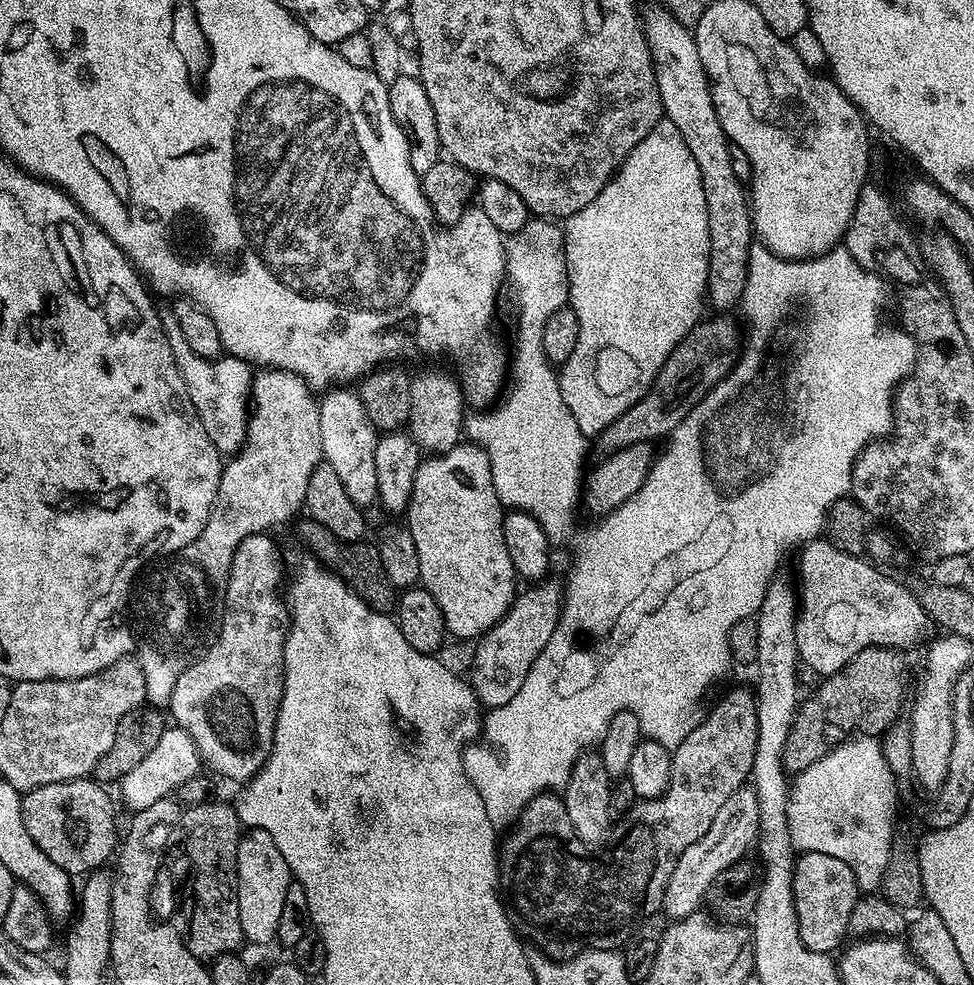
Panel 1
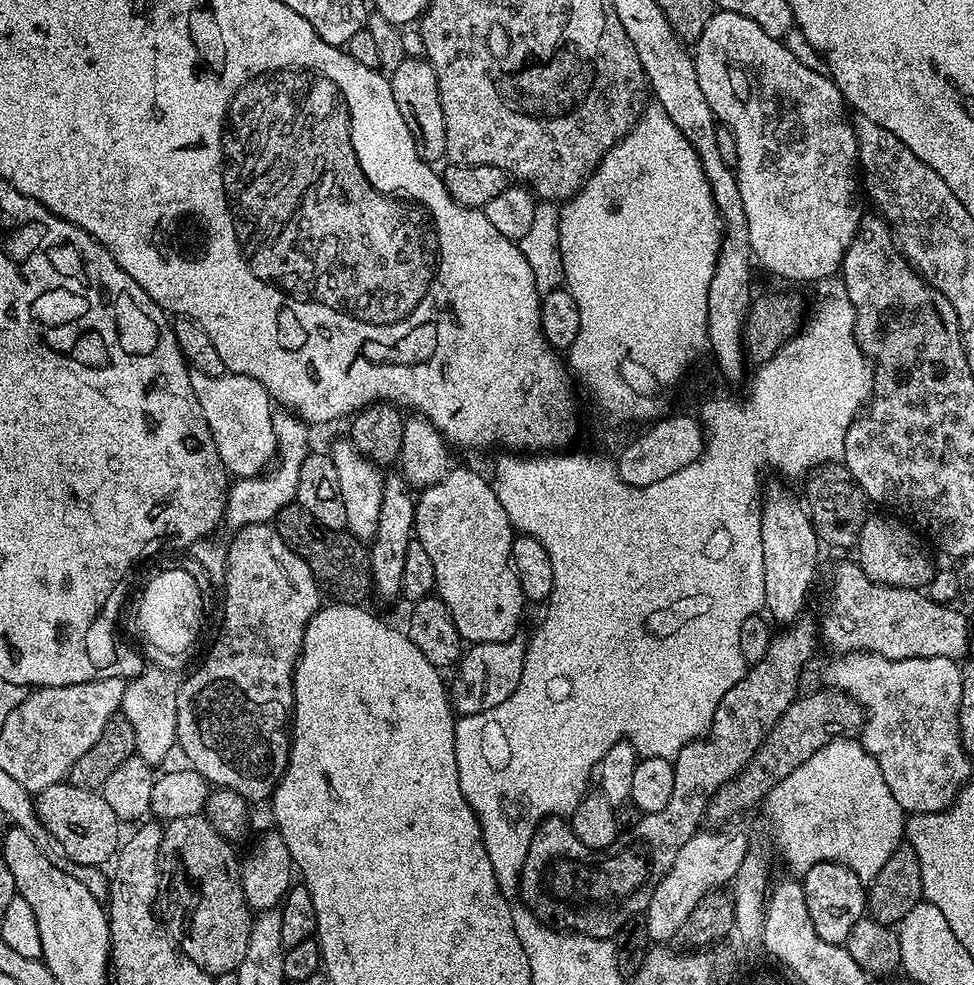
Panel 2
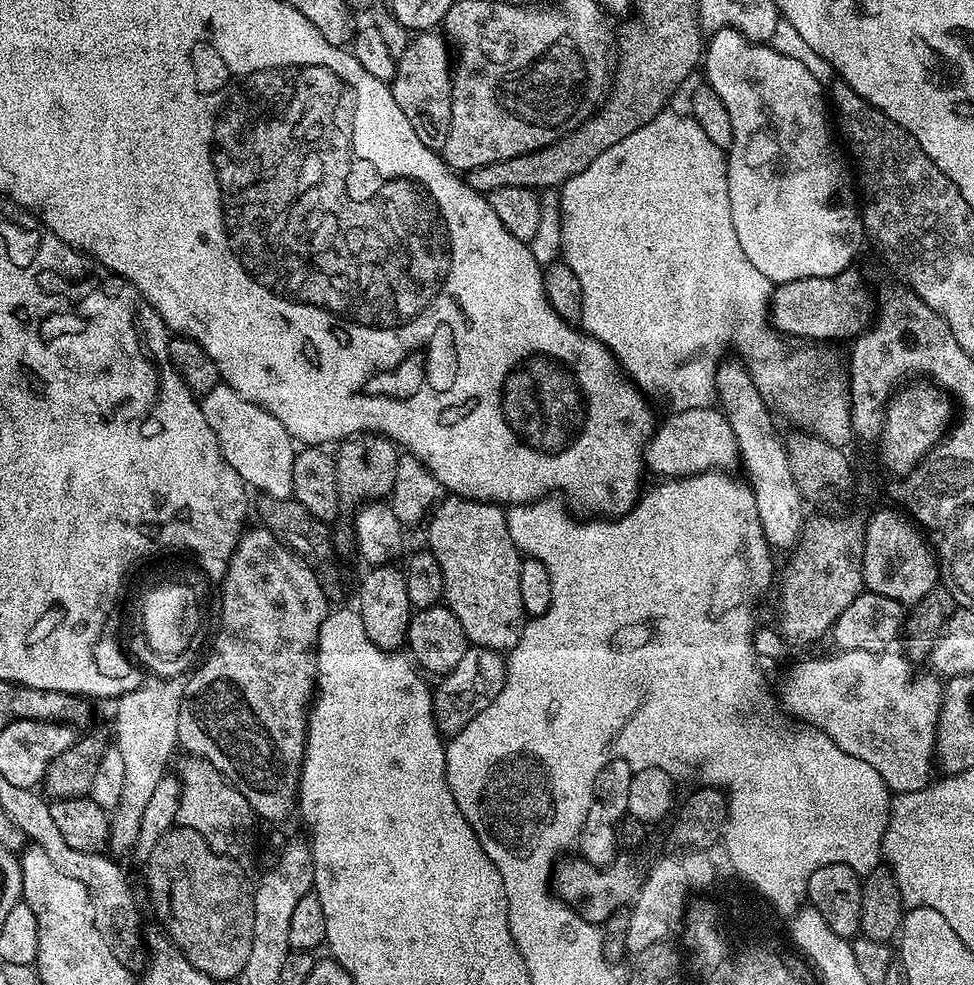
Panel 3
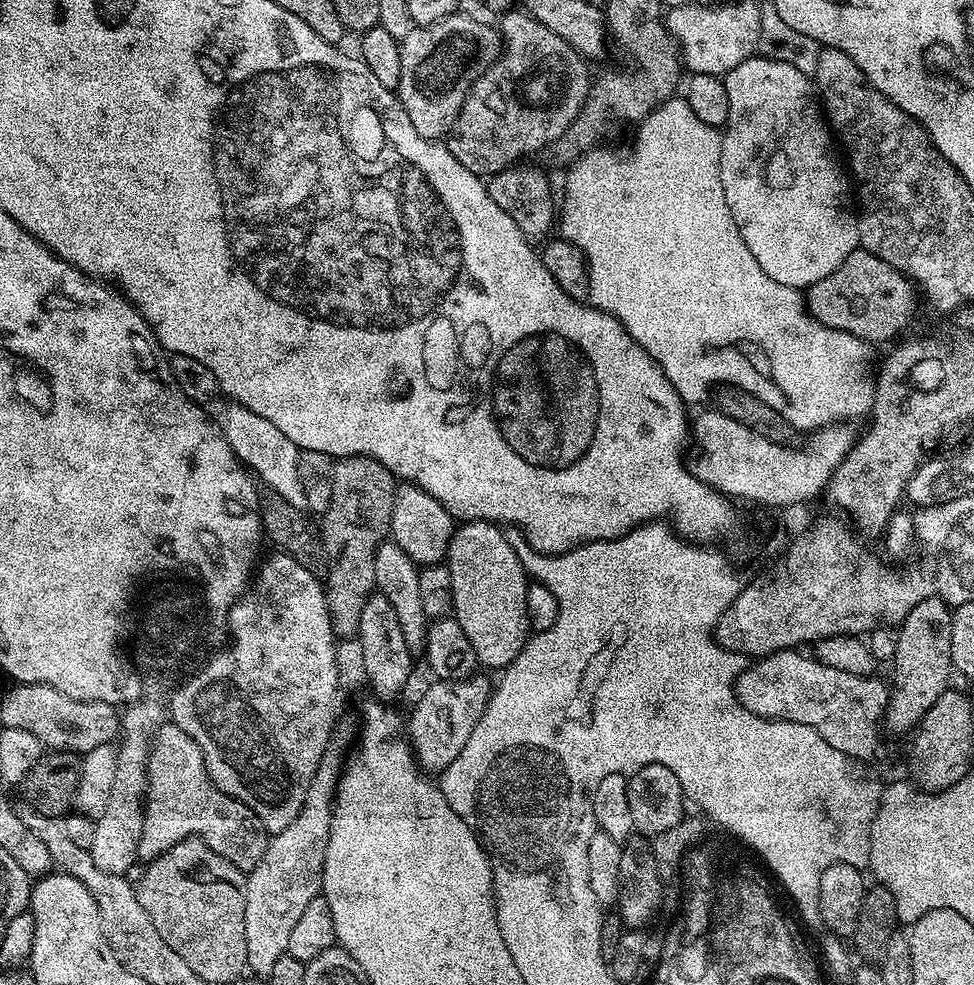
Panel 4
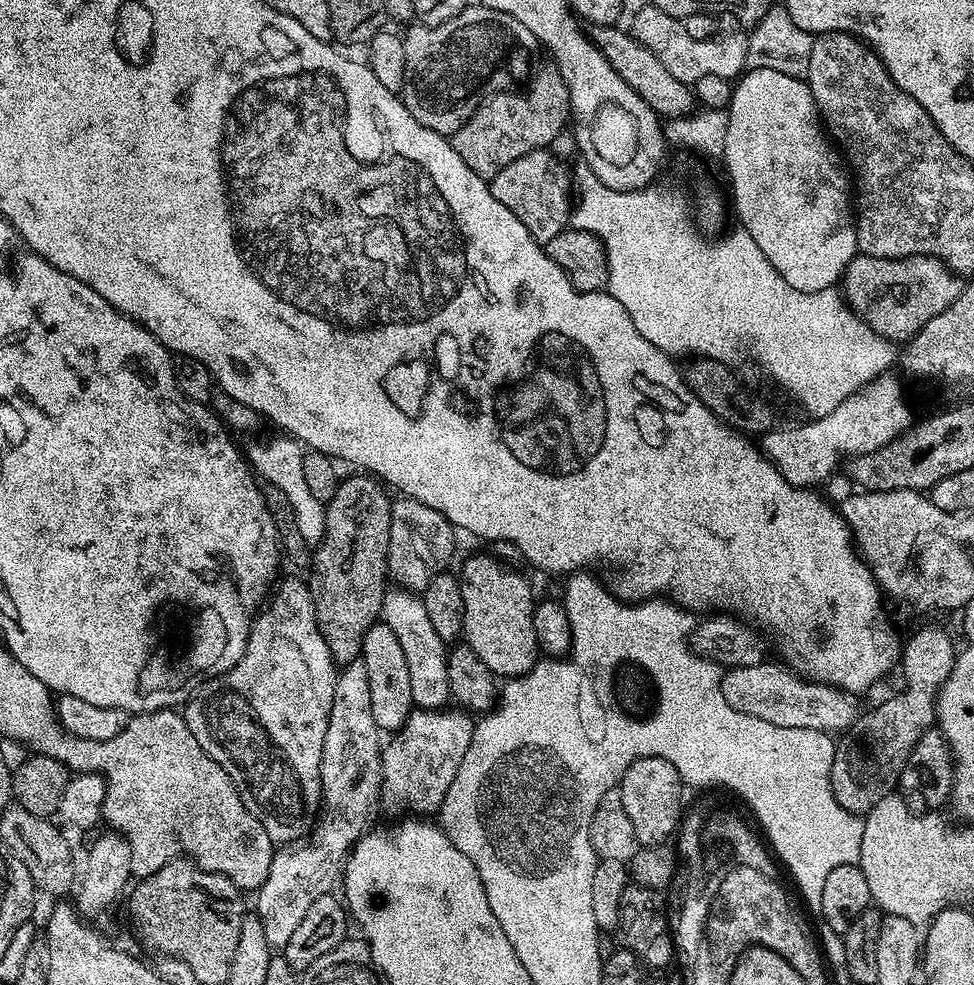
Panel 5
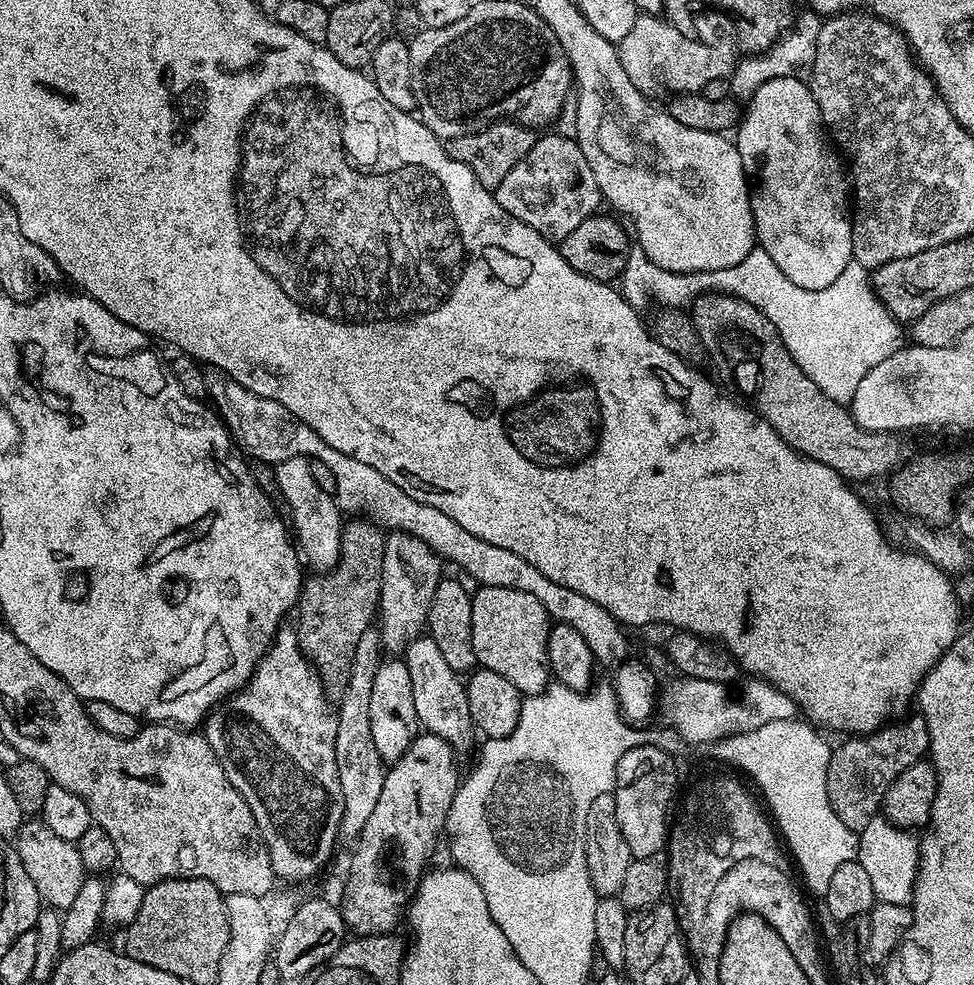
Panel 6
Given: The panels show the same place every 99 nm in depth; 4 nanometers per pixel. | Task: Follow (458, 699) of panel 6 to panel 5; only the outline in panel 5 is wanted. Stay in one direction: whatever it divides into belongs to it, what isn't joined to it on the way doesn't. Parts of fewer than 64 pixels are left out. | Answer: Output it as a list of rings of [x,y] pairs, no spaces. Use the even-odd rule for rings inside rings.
[[[392,586],[384,593],[382,616],[394,630],[398,642],[402,645],[402,654],[406,654],[406,666],[410,670],[410,694],[416,708],[443,708],[449,703],[448,674],[446,662],[448,653],[446,642],[438,638],[438,630],[430,623],[426,615],[423,595],[409,592],[406,588]]]

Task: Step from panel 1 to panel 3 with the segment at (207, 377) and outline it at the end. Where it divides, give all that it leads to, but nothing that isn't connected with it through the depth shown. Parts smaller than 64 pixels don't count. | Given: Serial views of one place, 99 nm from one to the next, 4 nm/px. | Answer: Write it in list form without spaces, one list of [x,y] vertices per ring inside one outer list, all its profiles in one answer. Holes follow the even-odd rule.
[[[223,382],[214,386],[214,390],[203,393],[200,409],[206,422],[210,422],[210,430],[214,430],[218,438],[224,460],[234,466],[249,489],[264,488],[260,490],[274,498],[293,497],[292,475],[297,449],[292,435],[282,422],[278,422],[278,418],[274,418],[274,414],[262,410],[262,406],[250,402],[238,394],[238,390]]]

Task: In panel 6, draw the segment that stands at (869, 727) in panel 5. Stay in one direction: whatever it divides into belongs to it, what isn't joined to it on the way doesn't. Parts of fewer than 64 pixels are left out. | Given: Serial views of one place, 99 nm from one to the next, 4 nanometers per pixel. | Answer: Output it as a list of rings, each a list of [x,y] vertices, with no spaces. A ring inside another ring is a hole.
[[[912,715],[889,722],[876,732],[849,735],[845,739],[848,740],[845,744],[835,745],[832,748],[826,770],[826,794],[830,798],[830,806],[834,810],[834,814],[838,814],[838,818],[842,818],[842,822],[846,822],[846,826],[851,832],[859,834],[866,826],[866,822],[870,822],[878,815],[884,803],[886,790],[894,782],[894,778],[898,778],[898,774],[902,774],[902,770],[914,766],[929,755],[928,723],[924,721],[923,716]]]

